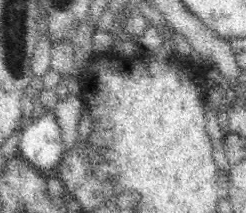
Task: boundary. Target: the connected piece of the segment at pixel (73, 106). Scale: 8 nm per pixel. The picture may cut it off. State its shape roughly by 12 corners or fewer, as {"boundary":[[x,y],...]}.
{"boundary":[[79,94],[59,100],[53,109],[65,149],[76,144],[83,109]]}

